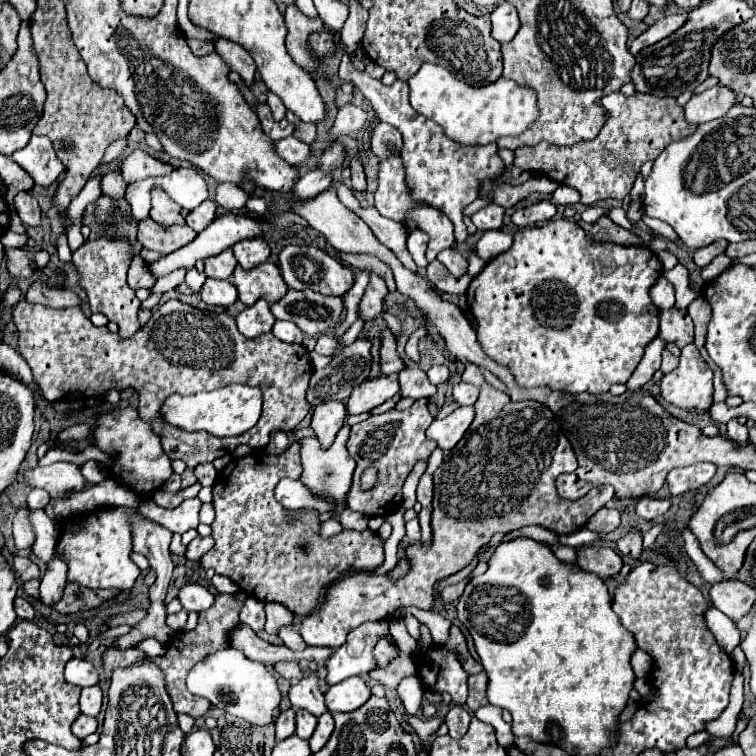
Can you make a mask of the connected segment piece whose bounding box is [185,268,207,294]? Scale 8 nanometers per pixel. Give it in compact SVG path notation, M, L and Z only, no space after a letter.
M193 268L193 270L189 270L189 272L187 272L187 276L185 276L185 284L187 284L195 294L197 294L197 292L199 292L199 288L203 286L205 278L207 278L207 276L205 276L203 272L197 272L197 270Z

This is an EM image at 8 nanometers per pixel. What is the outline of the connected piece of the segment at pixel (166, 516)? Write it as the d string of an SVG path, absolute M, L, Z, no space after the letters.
M189 498L181 506L177 506L173 510L165 510L165 508L157 506L153 500L143 500L139 504L139 510L149 520L157 520L161 526L169 528L171 532L183 534L189 528L197 528L199 526L199 510L201 510L201 504L203 502L199 498Z

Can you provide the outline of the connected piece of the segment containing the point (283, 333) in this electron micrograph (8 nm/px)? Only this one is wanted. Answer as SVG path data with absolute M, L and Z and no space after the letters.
M275 322L275 326L273 326L273 334L279 338L279 340L283 340L283 342L301 342L303 340L303 334L301 334L301 330L293 324L293 322Z

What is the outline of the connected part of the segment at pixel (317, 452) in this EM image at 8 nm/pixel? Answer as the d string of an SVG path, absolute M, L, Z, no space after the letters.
M345 424L339 430L335 442L327 450L321 450L317 446L317 438L301 438L301 440L297 440L301 444L301 464L303 464L303 472L301 472L299 480L313 494L325 496L325 498L329 498L333 502L339 502L339 506L337 506L339 512L343 512L347 508L347 494L351 490L351 480L353 480L353 472L355 472L355 460L347 452L347 438L349 438L349 426Z

